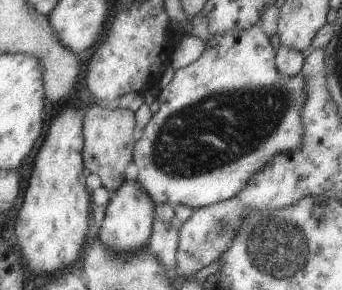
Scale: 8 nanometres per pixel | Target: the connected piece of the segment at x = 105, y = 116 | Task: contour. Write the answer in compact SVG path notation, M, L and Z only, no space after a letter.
M94 104L89 105L83 111L82 133L83 149L82 159L84 169L87 173L93 173L99 177L102 186L109 192L115 191L124 181L125 167L132 160L132 151L135 139L133 131L135 129L135 119L133 111L129 109L107 109Z

